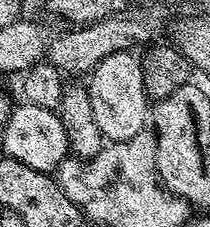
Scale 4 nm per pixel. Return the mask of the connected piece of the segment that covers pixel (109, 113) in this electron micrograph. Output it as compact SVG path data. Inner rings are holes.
M123 52L105 58L89 75L88 89L92 102L92 120L96 120L96 128L100 128L107 143L123 142L147 129L148 99L141 64L133 53Z

